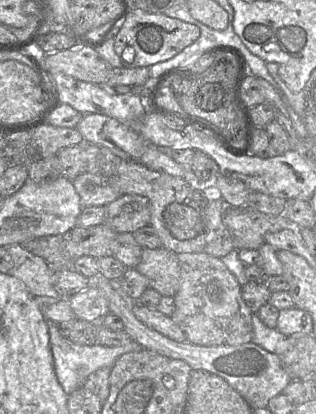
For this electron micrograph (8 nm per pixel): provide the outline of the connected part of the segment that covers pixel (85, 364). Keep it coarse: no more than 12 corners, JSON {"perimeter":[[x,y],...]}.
{"perimeter":[[47,321],[57,379],[67,395],[100,368],[142,347],[79,345]]}

